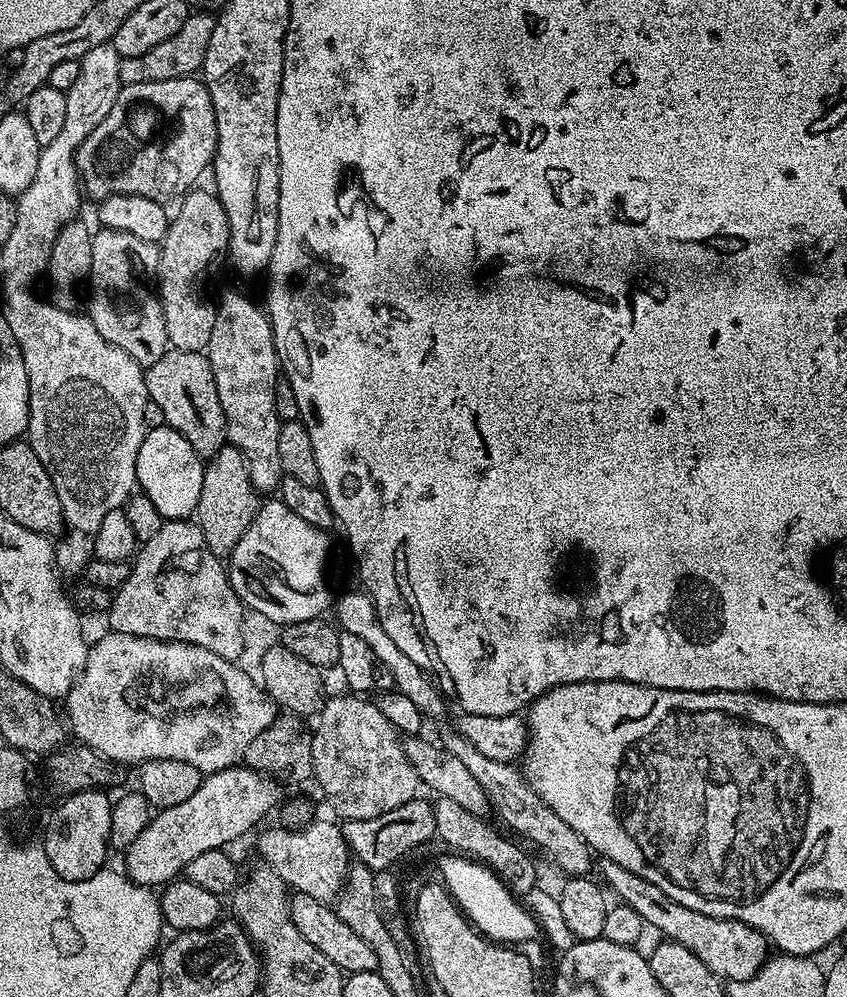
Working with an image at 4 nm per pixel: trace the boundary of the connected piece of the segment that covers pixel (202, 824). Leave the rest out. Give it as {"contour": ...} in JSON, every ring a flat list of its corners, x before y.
{"contour":[[240,764,209,773,189,798,175,806,159,809,149,819,146,827,125,849,125,875,143,888,153,890,171,883,183,873,191,859,198,858,206,850,227,847,272,808,277,809,283,801,282,788,283,785,271,776]]}

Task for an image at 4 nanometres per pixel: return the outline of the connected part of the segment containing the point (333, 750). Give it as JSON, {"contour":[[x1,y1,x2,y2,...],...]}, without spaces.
{"contour":[[350,692,346,694,340,694,338,696,327,697,324,703,321,705,320,711,317,713,316,728,315,724,312,730,311,740,311,760,312,760,312,771,313,777,316,782,319,782,323,792,327,795,329,806,332,808,332,813,337,819,341,821,352,820,352,821,366,821,370,818,378,817,379,814,389,813,390,810,396,809,398,806,405,804,406,802,415,799,418,792,416,790,420,788,420,783,417,778,417,772,413,766,410,765,410,760,406,758,403,741,399,736,396,728,383,717,382,712,378,710,376,704,365,697]]}

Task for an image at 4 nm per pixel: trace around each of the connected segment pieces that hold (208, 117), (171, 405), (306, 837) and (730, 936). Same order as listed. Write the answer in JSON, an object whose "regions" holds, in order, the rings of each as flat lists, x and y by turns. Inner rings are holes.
{"regions":[[[196,76,166,78,166,82,134,82,120,89,110,114,140,114,150,112,150,120,156,120,156,130,164,128,170,138,170,146,156,146,144,152,130,168,128,180,88,180,90,188,83,188,85,197,99,202,114,194,134,194,142,198,168,202,171,196,179,197,193,187,203,172,209,171,216,156,218,122,214,118,214,102,210,102,208,87]],[[169,350,162,358,158,358,158,362,147,365,144,381,148,387,148,399,158,406,158,410,162,410,165,424,178,430,178,434,182,434,182,438,186,438,186,442,190,442,190,446,194,446,194,450,201,458,218,454,218,450,228,439,226,414,222,414,222,406,218,402,218,386,214,382,214,370,204,352]],[[330,820,309,821,299,828,277,826,266,829,260,836,259,856,285,884,292,880,290,888,293,891,308,894,327,904,333,903,341,895,350,860,343,829,337,821]],[[604,860,601,865,600,872,605,880,603,883,607,885,610,892,612,887,612,892,616,895,615,899,619,903,630,906,630,910,636,911,637,914,642,914,645,925,649,929,657,928,663,939,678,942,686,946,690,954,698,954,698,958,702,958,702,962,710,966,714,975,725,981,745,980,755,974,769,959,769,942,758,930,737,920,698,914,698,910,690,910,690,906,682,906,682,902,674,902,674,898,658,890,654,882,646,882,646,878,638,878,638,874,618,866,618,862]]]}

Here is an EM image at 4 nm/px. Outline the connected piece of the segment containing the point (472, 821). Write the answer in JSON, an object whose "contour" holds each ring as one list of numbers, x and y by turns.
{"contour":[[436,796,432,804,436,836,445,844,445,849,459,854,469,860,479,861,495,874,512,892,513,896,522,898,531,888,537,887,536,864,515,844,515,839,507,840,496,828,491,828,485,817,470,814,458,802,451,798]]}

